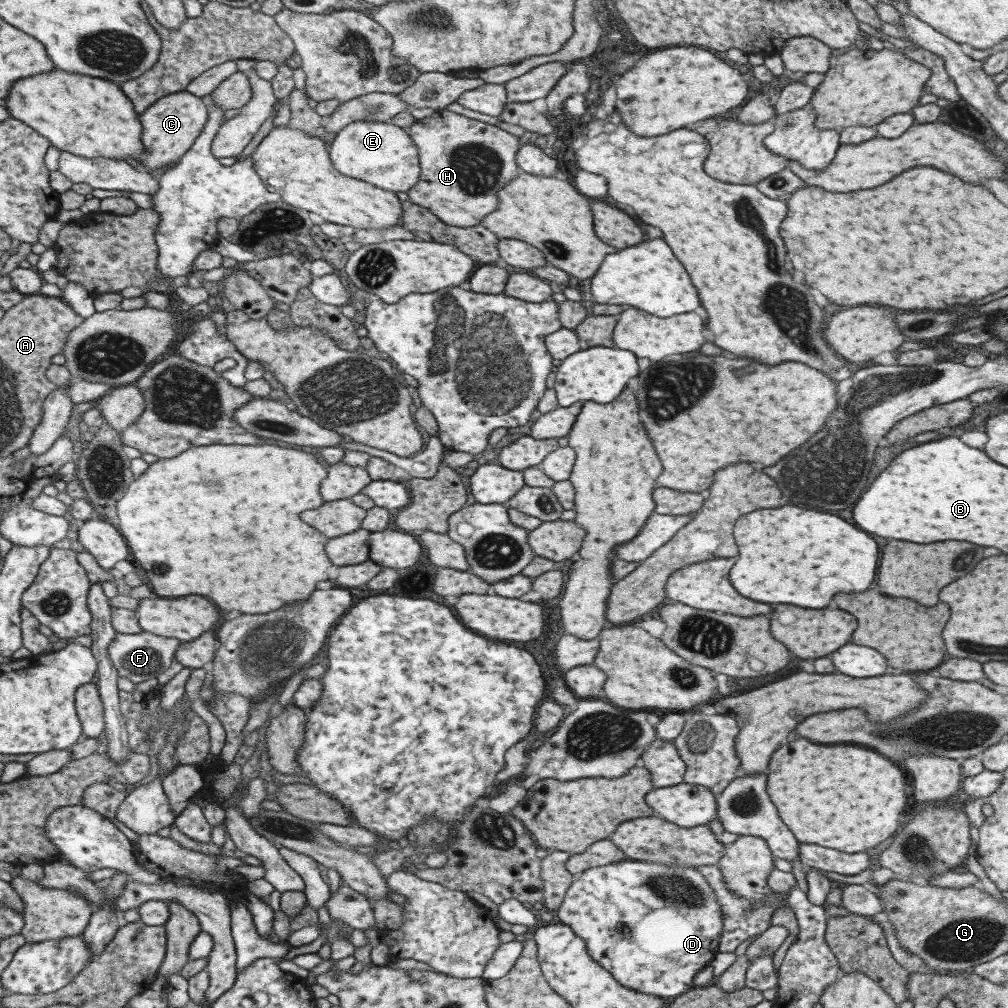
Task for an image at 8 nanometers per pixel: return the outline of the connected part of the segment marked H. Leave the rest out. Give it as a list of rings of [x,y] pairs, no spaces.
[[[445,108],[434,110],[429,116],[414,120],[407,134],[416,147],[420,169],[418,182],[405,191],[407,201],[418,208],[425,208],[447,226],[467,228],[479,225],[481,219],[495,211],[498,206],[495,192],[501,190],[519,172],[515,161],[520,146],[518,138],[495,125],[463,117]]]

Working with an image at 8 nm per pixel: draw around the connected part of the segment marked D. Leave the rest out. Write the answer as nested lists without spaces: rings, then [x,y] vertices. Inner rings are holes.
[[[625,859],[596,866],[574,875],[561,905],[553,916],[583,939],[589,957],[601,965],[619,985],[633,991],[671,999],[693,986],[693,976],[711,962],[723,932],[720,905],[705,877],[687,865],[665,865]]]

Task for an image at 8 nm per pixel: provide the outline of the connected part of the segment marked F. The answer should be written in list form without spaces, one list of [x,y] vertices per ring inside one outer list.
[[[147,632],[139,634],[115,634],[114,640],[107,646],[106,652],[109,661],[117,672],[119,678],[128,678],[133,685],[156,678],[165,671],[174,658],[179,644],[175,638],[163,638]]]

